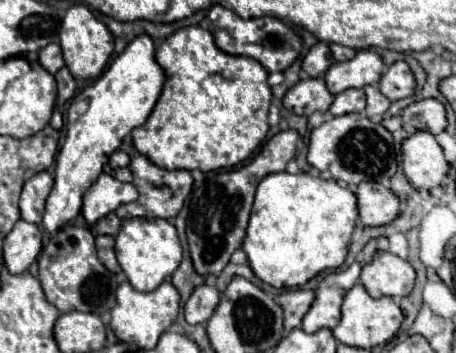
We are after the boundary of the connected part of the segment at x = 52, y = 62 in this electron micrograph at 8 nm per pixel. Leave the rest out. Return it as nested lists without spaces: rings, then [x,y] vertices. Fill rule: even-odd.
[[[48,44],[48,46],[44,46],[44,50],[40,50],[40,64],[48,70],[48,72],[52,72],[52,74],[56,74],[62,66],[64,66],[64,58],[62,58],[62,48],[60,48],[60,44]]]

